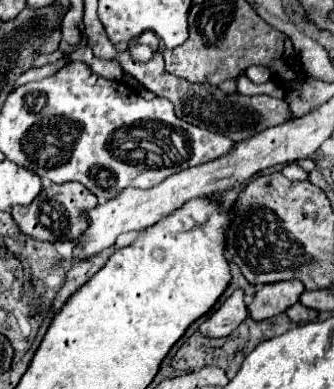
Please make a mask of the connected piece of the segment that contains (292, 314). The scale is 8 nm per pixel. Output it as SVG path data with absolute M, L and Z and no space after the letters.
M298 302L298 304L294 304L294 306L290 306L286 310L286 316L290 320L294 320L294 322L310 322L310 320L316 320L318 312L316 310L310 310L310 308L306 308L304 304Z

